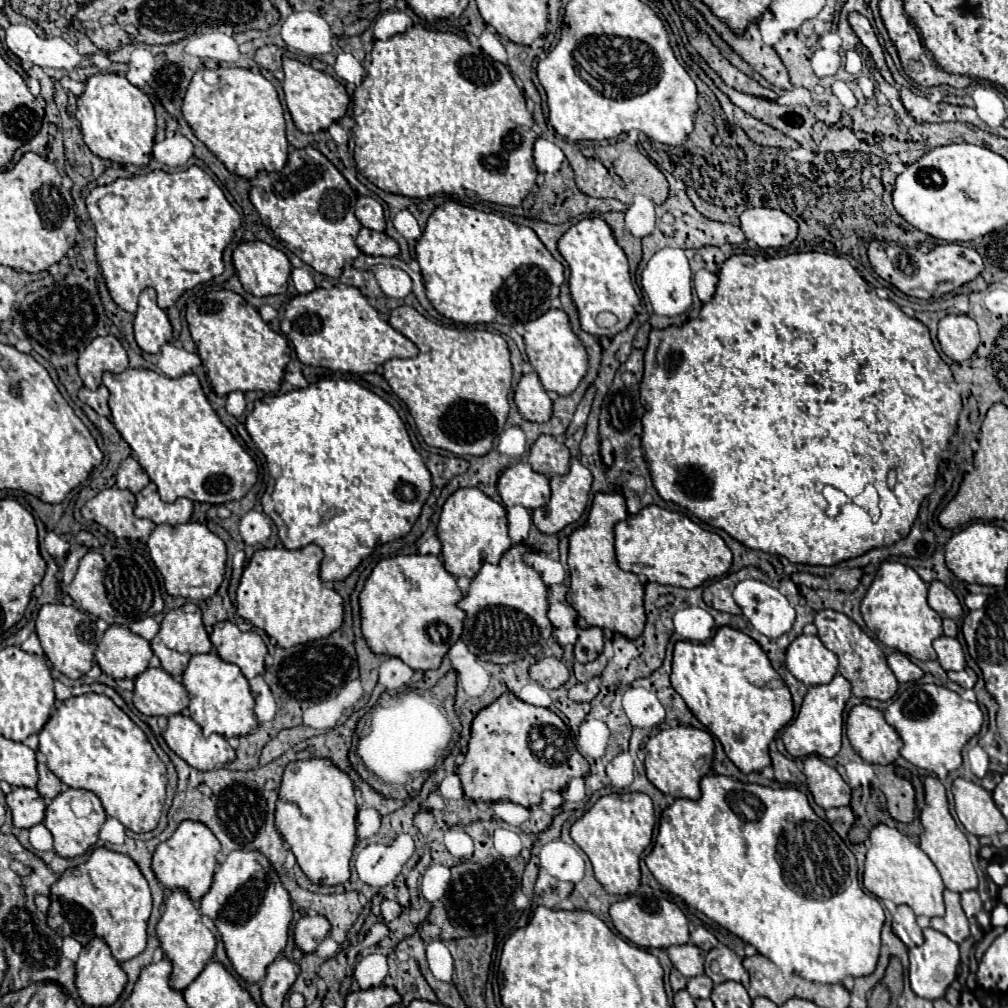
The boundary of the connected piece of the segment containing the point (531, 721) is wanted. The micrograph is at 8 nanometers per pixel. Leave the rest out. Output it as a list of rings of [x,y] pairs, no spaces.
[[[504,692],[494,704],[480,710],[472,722],[466,760],[458,766],[464,794],[474,802],[510,800],[524,808],[542,804],[546,790],[562,792],[572,778],[586,778],[590,766],[576,750],[570,730],[558,714],[522,702]]]

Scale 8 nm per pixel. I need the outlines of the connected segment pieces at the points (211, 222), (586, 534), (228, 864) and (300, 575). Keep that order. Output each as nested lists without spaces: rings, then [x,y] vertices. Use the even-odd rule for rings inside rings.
[[[190,166],[176,174],[152,170],[142,176],[118,178],[112,184],[94,188],[86,198],[86,208],[96,228],[96,258],[106,286],[112,300],[126,312],[136,312],[138,294],[148,286],[158,292],[160,308],[168,310],[182,292],[220,276],[224,272],[222,252],[234,238],[236,226],[240,226],[240,214],[226,200],[222,188],[198,166]]]
[[[620,492],[596,494],[588,522],[570,536],[568,568],[572,584],[566,594],[566,602],[578,612],[578,618],[586,620],[588,628],[596,626],[628,640],[636,640],[646,624],[644,586],[636,574],[620,570],[614,556],[614,526],[626,516],[624,496]]]
[[[234,850],[222,860],[214,884],[200,902],[200,910],[214,920],[222,934],[234,970],[250,984],[264,980],[266,968],[274,962],[288,942],[292,922],[292,900],[278,872],[258,850]]]
[[[316,544],[300,550],[262,548],[254,552],[236,590],[238,616],[276,638],[282,648],[320,640],[336,632],[344,620],[344,600],[338,592],[324,588],[320,580],[322,558],[324,552]]]

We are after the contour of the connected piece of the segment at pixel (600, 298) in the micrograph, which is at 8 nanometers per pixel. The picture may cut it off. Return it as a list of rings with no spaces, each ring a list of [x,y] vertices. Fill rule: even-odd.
[[[600,216],[584,218],[578,224],[574,224],[560,238],[558,250],[570,266],[570,280],[568,280],[570,294],[578,308],[582,330],[586,330],[588,334],[594,334],[598,338],[614,336],[614,334],[626,330],[636,314],[636,306],[640,304],[640,298],[632,284],[628,258],[626,258],[624,250],[616,244],[612,228]],[[606,310],[618,316],[618,324],[612,328],[602,328],[596,324],[596,316]]]

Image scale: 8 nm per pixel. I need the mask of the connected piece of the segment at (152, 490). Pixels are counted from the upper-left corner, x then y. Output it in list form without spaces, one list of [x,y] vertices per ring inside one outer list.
[[[148,484],[142,492],[136,494],[136,510],[138,518],[148,518],[154,524],[184,524],[192,516],[194,502],[188,498],[178,498],[172,504],[160,500],[156,484]]]

